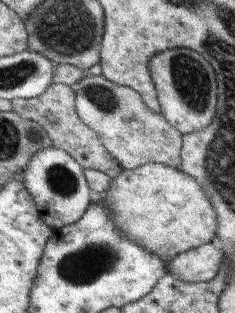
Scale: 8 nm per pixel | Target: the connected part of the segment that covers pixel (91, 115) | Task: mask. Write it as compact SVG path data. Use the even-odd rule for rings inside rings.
M102 75L87 76L72 88L76 92L77 115L99 136L103 148L119 162L122 169L133 170L133 168L150 163L180 168L182 135L172 125L169 125L161 114L153 112L143 102L141 94L137 90L114 84Z

